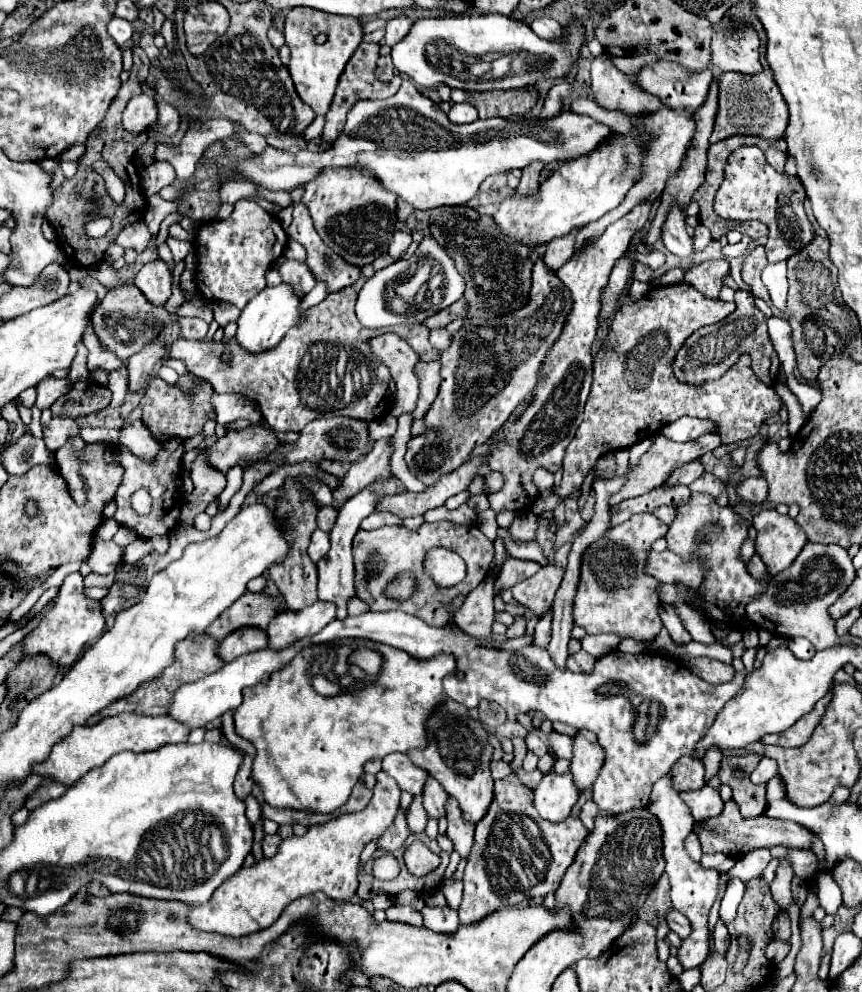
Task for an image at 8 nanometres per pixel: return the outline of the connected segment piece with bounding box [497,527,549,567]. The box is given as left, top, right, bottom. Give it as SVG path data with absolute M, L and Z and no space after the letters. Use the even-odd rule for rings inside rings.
M499 527L497 535L503 539L505 543L505 551L515 557L515 559L525 559L525 561L535 561L539 565L547 565L547 557L543 555L543 549L539 547L537 541L513 541L509 530L506 528Z

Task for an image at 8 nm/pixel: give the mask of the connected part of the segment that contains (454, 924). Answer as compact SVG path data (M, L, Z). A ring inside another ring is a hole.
M423 907L421 909L423 915L423 925L425 929L437 931L437 933L455 933L459 927L459 917L457 911L447 907Z

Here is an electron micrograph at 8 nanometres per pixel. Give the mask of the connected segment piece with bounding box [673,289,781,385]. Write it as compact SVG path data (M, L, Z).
M745 289L735 291L735 305L737 305L737 309L725 321L719 321L715 325L695 331L683 343L683 347L679 349L675 363L673 363L673 371L679 381L689 383L689 385L701 385L701 381L719 379L743 353L751 355L753 371L755 371L757 379L761 379L765 385L773 385L777 381L777 375L781 371L781 363L779 363L777 353L775 353L775 349L769 341L769 335L767 335L765 315L755 307L753 295Z

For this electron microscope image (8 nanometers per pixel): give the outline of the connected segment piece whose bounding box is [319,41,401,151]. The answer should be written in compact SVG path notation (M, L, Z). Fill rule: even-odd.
M361 41L357 51L351 55L343 75L341 75L341 85L337 85L337 91L335 91L335 97L333 97L333 103L331 103L331 109L327 111L327 123L325 123L325 129L323 129L323 143L321 143L321 151L329 149L333 139L337 139L337 135L341 133L341 127L345 125L345 117L349 113L349 109L353 107L353 103L357 103L359 99L387 99L391 95L397 93L399 85L401 85L401 79L399 75L391 81L391 83L379 83L375 79L376 63L380 57L380 44L369 43L369 41Z

